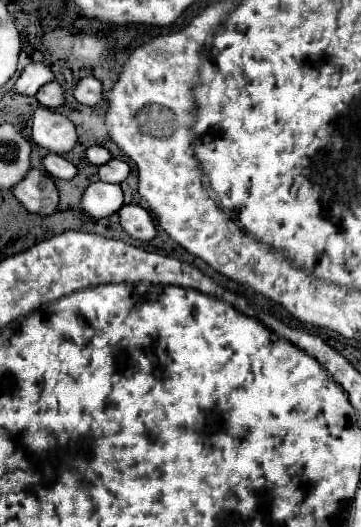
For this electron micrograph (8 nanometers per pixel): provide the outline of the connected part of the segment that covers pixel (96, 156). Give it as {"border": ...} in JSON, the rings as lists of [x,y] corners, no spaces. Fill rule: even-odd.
{"border":[[[99,145],[89,147],[87,153],[85,153],[85,157],[87,157],[89,163],[93,163],[93,165],[97,165],[97,167],[99,167],[99,165],[105,165],[107,161],[113,159],[113,155],[111,155],[105,147],[99,147]]]}

